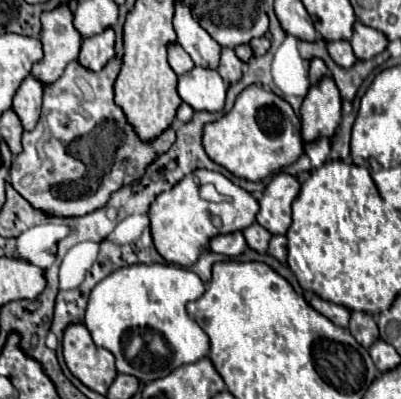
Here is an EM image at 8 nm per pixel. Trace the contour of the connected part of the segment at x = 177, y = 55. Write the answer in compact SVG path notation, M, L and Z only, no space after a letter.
M179 43L169 45L169 65L177 75L185 75L195 67L191 57L187 57L187 53L183 53L183 49L179 49Z

